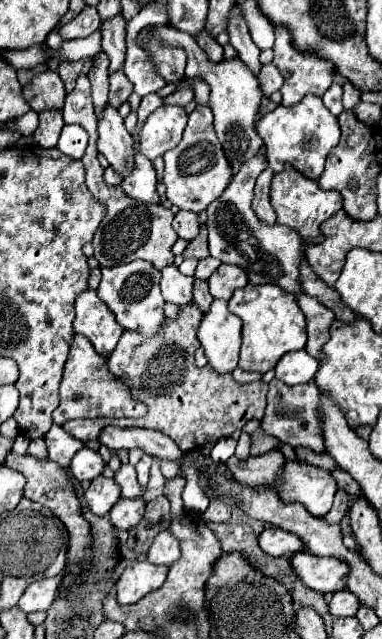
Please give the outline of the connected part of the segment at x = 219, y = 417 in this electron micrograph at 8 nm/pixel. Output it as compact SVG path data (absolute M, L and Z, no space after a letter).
M195 304L181 306L177 320L167 320L161 334L153 338L143 338L135 332L125 332L117 342L115 350L109 354L109 370L121 378L133 392L135 400L145 402L149 412L139 420L69 420L63 430L71 436L87 442L97 440L101 430L109 424L119 428L153 428L177 442L183 452L197 450L209 442L229 438L233 430L241 430L249 420L263 420L267 384L263 380L251 384L239 384L231 374L217 374L211 366L197 368L193 364L193 354L199 348L197 328L203 312Z

